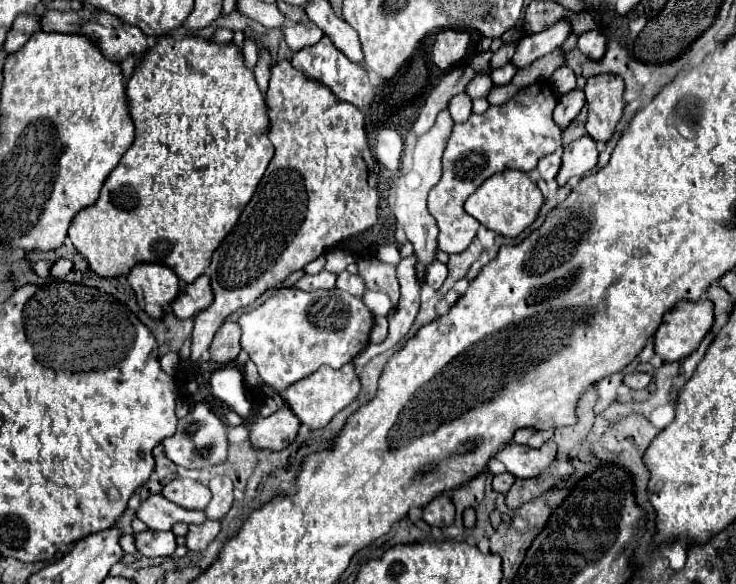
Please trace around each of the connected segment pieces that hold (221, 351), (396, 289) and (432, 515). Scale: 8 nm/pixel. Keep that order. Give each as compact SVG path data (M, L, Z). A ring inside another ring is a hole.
M224 321L220 325L220 329L216 331L212 345L210 345L212 361L226 365L226 363L234 361L240 351L242 349L240 349L240 327L238 327L238 323Z
M360 259L358 273L364 277L368 289L388 293L392 307L396 309L398 299L400 299L400 283L396 279L396 265L378 263L374 259Z
M438 495L434 497L424 509L422 509L422 519L432 525L432 527L448 527L454 523L454 505L450 497Z

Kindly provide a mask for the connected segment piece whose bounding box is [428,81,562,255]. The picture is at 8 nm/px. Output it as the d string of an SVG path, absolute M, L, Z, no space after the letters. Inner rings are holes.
M536 81L520 89L508 103L498 107L490 105L486 113L470 115L468 121L454 125L442 157L442 179L428 195L428 209L440 227L440 251L446 251L448 255L460 253L476 237L480 223L464 211L464 201L482 185L482 181L504 169L528 173L538 165L540 157L554 153L556 147L562 145L562 131L552 121L556 101L552 83Z

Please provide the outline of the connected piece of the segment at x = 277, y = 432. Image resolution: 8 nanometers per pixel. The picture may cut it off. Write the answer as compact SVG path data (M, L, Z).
M282 401L274 415L266 419L256 417L254 423L250 423L250 431L252 431L250 439L260 449L280 451L296 439L298 427L300 427L300 419L296 419L296 415Z

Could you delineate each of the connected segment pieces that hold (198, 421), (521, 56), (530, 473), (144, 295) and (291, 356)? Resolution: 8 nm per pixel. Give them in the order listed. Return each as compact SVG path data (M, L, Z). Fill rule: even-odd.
M198 403L186 417L178 419L178 429L164 441L166 455L184 469L204 469L222 463L228 457L228 425L214 415L204 403Z
M558 19L554 25L550 25L548 29L540 31L540 33L532 33L528 37L524 37L512 57L512 63L516 67L526 67L532 61L536 61L538 57L554 51L556 47L560 47L568 35L572 33L572 25L566 19Z
M546 441L542 447L526 447L508 443L502 451L496 453L496 459L500 459L506 465L506 471L516 475L518 479L530 479L540 475L556 457L556 443Z
M156 263L136 265L128 275L128 283L134 289L136 303L152 319L162 319L166 315L166 309L180 293L180 281L176 273Z
M280 287L266 303L244 311L238 323L242 327L242 349L250 353L262 381L282 393L294 381L312 375L320 365L340 369L350 363L370 343L374 315L362 297L336 287L318 291Z

